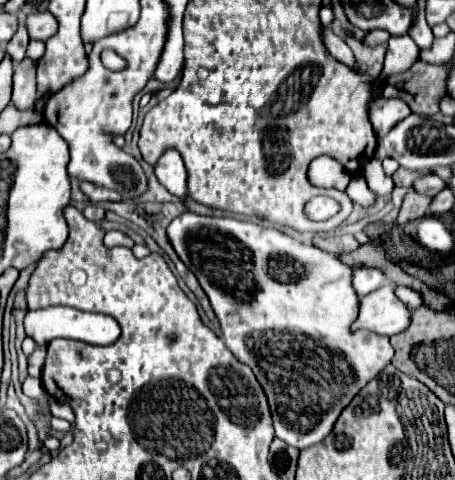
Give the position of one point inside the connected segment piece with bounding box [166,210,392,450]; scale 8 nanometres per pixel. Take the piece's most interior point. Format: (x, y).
(296, 336)

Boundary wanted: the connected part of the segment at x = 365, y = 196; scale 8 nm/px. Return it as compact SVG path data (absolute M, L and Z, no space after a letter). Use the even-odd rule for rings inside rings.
M364 176L362 178L352 178L350 180L350 184L348 184L348 188L346 188L346 194L354 200L354 202L358 202L358 204L362 204L362 206L370 206L372 202L374 202L374 194L370 192L370 188L366 186L366 180L364 180Z

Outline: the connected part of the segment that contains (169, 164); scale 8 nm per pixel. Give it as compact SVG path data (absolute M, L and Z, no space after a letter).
M166 148L164 154L154 164L154 172L160 180L160 184L174 196L178 196L182 202L186 202L186 184L188 184L188 172L182 162L182 156L176 148Z

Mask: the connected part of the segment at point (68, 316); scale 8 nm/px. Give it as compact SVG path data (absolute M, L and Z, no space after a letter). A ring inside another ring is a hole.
M50 306L40 310L28 310L24 318L26 335L34 340L38 346L48 344L54 338L74 338L88 344L112 344L120 336L120 326L112 316L94 314L94 312L80 312L68 306Z

